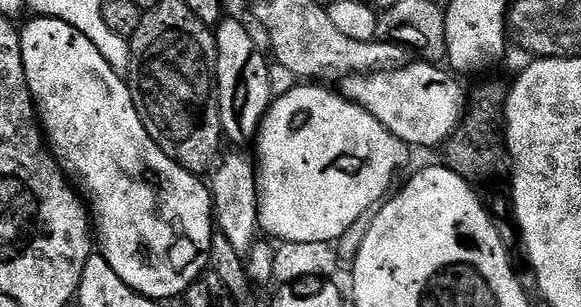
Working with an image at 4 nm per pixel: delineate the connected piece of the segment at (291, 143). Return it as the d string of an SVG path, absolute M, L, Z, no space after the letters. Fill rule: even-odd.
M297 84L289 92L285 92L285 96L275 98L271 107L267 109L267 115L263 118L263 123L259 125L259 137L257 139L257 147L259 146L259 162L257 158L257 177L259 179L259 228L264 235L270 236L279 242L329 242L338 243L340 235L349 232L349 228L353 228L353 224L364 221L363 213L374 211L388 197L389 191L392 189L391 181L395 178L395 173L402 168L407 162L407 153L409 147L406 142L402 142L397 136L393 136L393 132L389 132L385 128L385 124L381 124L381 120L377 120L377 116L373 116L369 112L365 112L365 108L361 108L357 104L353 104L342 93L326 90L323 84Z

